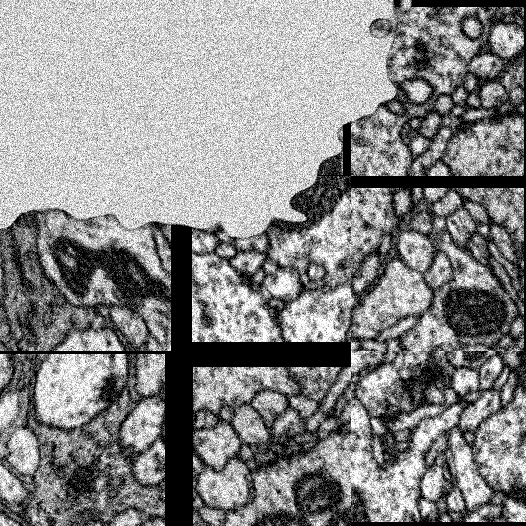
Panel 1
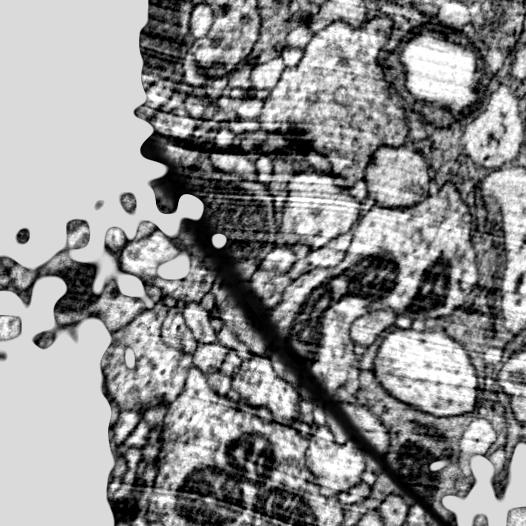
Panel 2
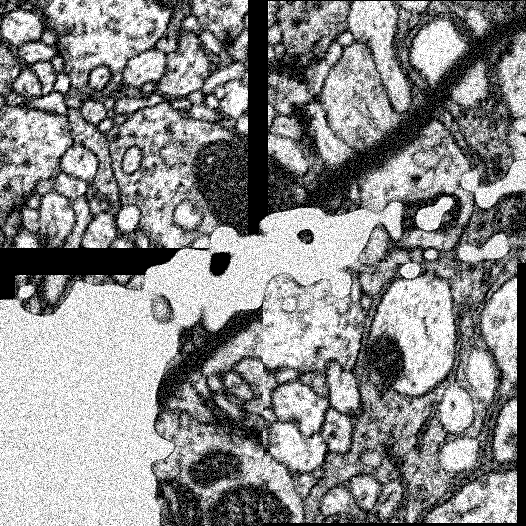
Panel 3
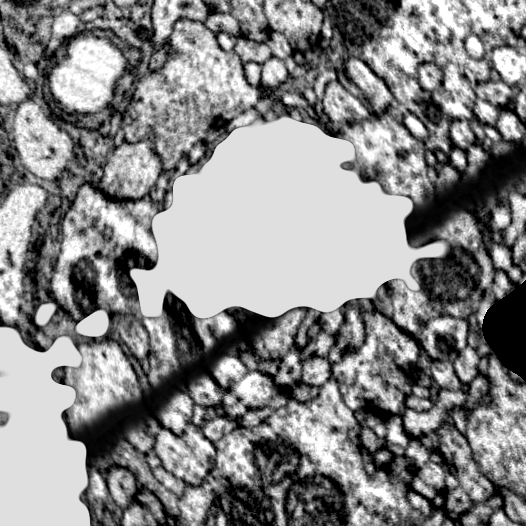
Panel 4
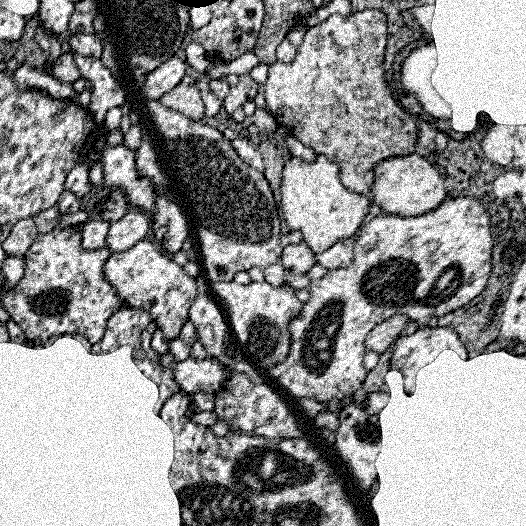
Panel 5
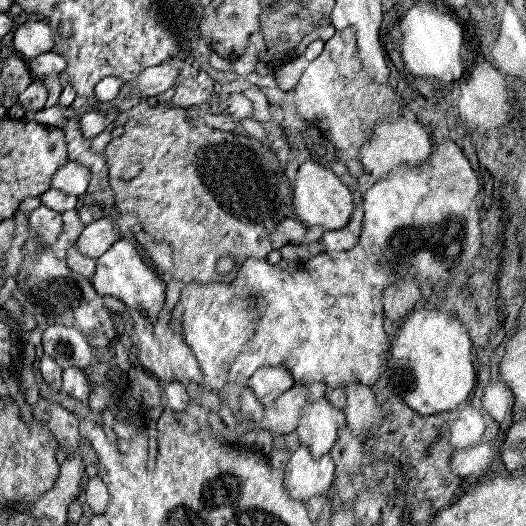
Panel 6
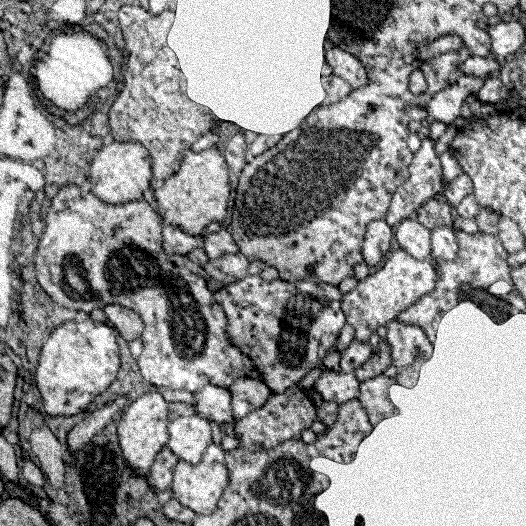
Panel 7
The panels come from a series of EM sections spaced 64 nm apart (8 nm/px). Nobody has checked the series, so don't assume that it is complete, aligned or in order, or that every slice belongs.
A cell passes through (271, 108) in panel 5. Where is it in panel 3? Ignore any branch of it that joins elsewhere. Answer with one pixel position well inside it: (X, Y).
(356, 104)

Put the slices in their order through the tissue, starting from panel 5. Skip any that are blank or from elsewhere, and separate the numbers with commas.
5, 7, 2, 4, 1, 6, 3

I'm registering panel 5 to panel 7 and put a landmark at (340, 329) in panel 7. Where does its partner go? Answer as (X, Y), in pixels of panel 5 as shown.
(194, 317)

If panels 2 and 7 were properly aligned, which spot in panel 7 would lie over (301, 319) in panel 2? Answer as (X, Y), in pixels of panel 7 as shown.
(191, 309)

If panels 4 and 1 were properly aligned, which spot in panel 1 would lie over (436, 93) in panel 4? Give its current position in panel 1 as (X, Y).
(425, 77)

